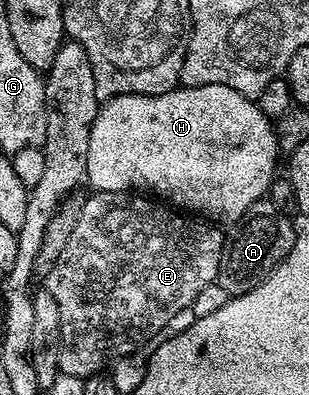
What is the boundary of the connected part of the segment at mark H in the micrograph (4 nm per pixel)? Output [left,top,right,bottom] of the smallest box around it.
[85,84,279,226]

